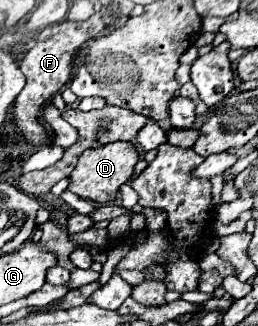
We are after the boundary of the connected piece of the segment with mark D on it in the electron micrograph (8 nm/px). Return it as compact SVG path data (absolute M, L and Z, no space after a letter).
M112 142L112 144L100 146L100 148L84 150L78 158L74 172L68 176L68 180L70 180L68 190L74 192L76 196L80 196L84 200L92 200L96 204L112 202L116 198L116 192L120 190L120 186L126 184L130 180L130 176L134 174L134 166L138 160L140 160L140 154L132 142Z

